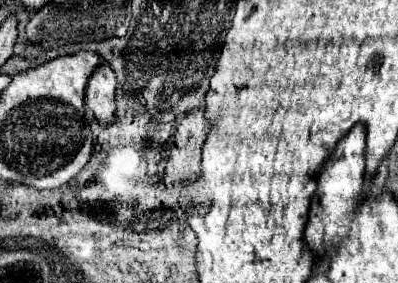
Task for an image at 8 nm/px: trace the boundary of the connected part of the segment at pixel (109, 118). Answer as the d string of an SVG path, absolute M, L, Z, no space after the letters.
M103 61L103 67L95 71L93 79L89 79L89 87L85 91L85 103L87 109L93 113L93 117L101 125L109 125L115 119L115 91L117 91L117 81L115 73L109 67L109 63Z

